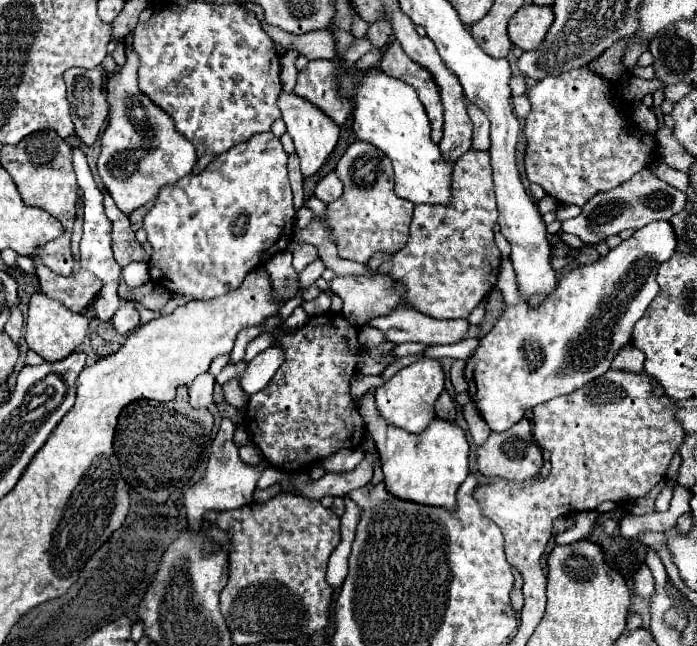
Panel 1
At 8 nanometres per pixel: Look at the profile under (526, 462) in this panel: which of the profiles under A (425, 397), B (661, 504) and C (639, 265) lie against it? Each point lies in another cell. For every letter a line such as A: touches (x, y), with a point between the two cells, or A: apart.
A: apart
B: apart
C: touches (509, 427)

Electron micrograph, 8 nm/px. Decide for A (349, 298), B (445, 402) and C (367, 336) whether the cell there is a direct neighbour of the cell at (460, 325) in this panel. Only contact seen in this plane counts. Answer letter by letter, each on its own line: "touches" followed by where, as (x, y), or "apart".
A: touches (384, 314)
B: apart
C: touches (378, 329)

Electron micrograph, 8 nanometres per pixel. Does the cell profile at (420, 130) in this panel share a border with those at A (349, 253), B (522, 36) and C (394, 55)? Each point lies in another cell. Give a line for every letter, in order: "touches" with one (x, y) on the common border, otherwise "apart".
A: touches (392, 169)
B: apart
C: touches (417, 96)

